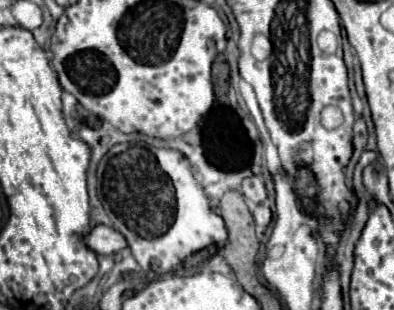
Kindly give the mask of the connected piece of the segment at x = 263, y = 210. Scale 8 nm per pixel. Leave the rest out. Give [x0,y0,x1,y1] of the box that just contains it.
[254,205,272,227]

